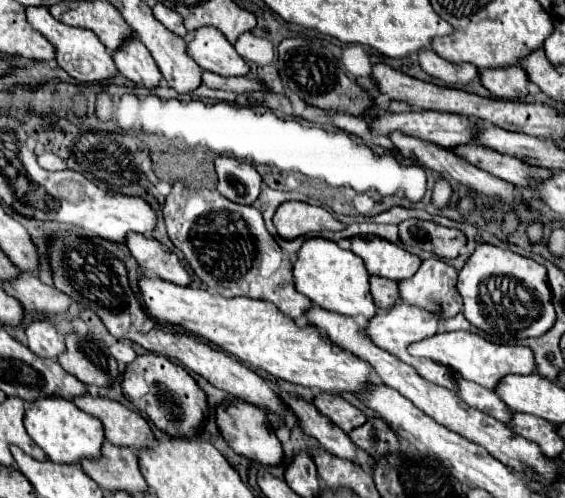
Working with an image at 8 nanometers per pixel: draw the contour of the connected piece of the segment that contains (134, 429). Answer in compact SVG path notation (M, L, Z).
M90 391L86 395L78 395L74 399L76 407L82 411L98 417L104 425L104 435L112 445L118 447L130 447L130 449L140 449L140 447L154 447L156 439L154 433L148 425L148 421L138 413L128 407L124 407L118 401L112 401L102 395L92 395Z

